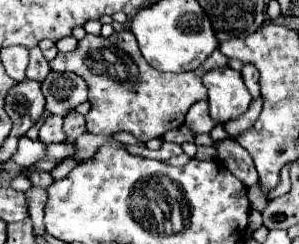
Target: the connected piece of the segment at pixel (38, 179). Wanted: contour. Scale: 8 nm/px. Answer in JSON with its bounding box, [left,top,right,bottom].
[30,172,54,190]

